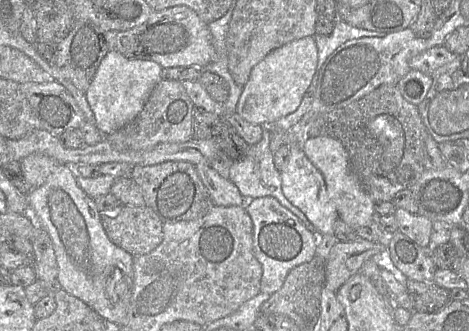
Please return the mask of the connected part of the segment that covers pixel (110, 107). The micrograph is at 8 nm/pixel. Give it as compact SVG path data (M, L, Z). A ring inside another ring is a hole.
M110 50L102 59L85 92L95 117L95 125L103 135L109 135L133 121L144 108L151 92L162 79L163 67L150 60L129 59Z

